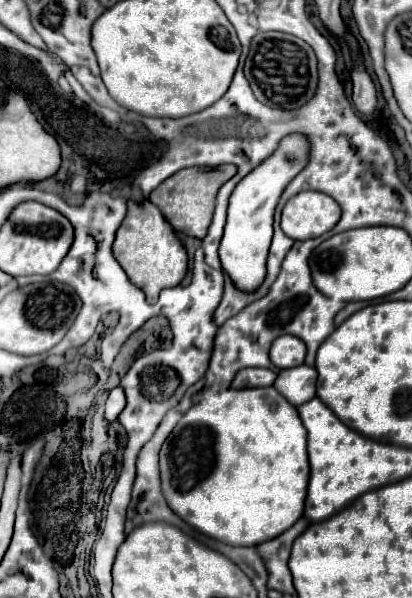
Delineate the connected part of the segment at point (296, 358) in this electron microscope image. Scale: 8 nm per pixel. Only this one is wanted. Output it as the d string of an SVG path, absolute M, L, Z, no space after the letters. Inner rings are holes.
M290 334L278 336L270 348L270 362L280 370L304 364L304 356L306 356L306 344Z

